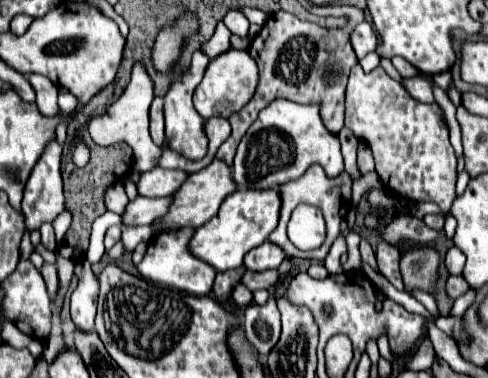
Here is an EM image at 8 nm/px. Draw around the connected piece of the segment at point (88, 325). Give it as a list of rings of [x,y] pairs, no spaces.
[[[88,261],[76,263],[74,273],[78,275],[80,283],[70,297],[70,315],[76,329],[90,333],[94,331],[94,317],[96,317],[96,299],[98,299],[98,279]]]

